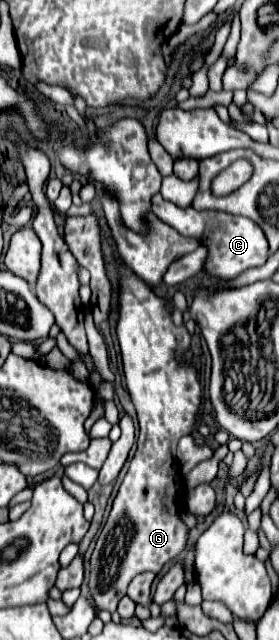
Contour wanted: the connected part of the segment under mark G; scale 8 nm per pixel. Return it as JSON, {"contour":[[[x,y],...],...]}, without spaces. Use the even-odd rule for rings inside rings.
{"contour":[[[125,270],[121,276],[121,296],[119,296],[119,324],[117,324],[117,338],[123,356],[123,372],[125,372],[125,386],[131,394],[133,406],[137,410],[139,435],[136,441],[137,450],[129,464],[129,470],[119,486],[119,492],[113,500],[113,510],[99,534],[97,546],[91,554],[89,562],[89,592],[99,610],[115,612],[119,600],[127,594],[127,586],[131,580],[141,572],[161,572],[161,568],[175,560],[187,546],[189,528],[181,520],[181,512],[185,510],[185,484],[179,474],[175,448],[183,436],[195,432],[203,390],[199,384],[197,368],[185,360],[185,352],[191,346],[191,338],[185,326],[175,326],[171,320],[171,312],[165,298],[153,294],[153,290],[137,278],[131,270]],[[169,484],[177,486],[177,496],[167,504],[167,488]]]}

